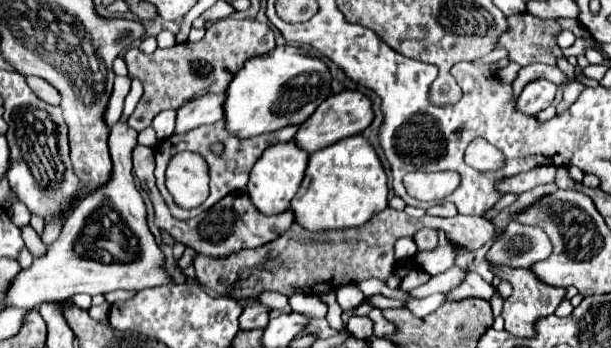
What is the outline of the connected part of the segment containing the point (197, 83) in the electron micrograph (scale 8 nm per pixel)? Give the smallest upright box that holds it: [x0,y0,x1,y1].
[124,19,274,131]

